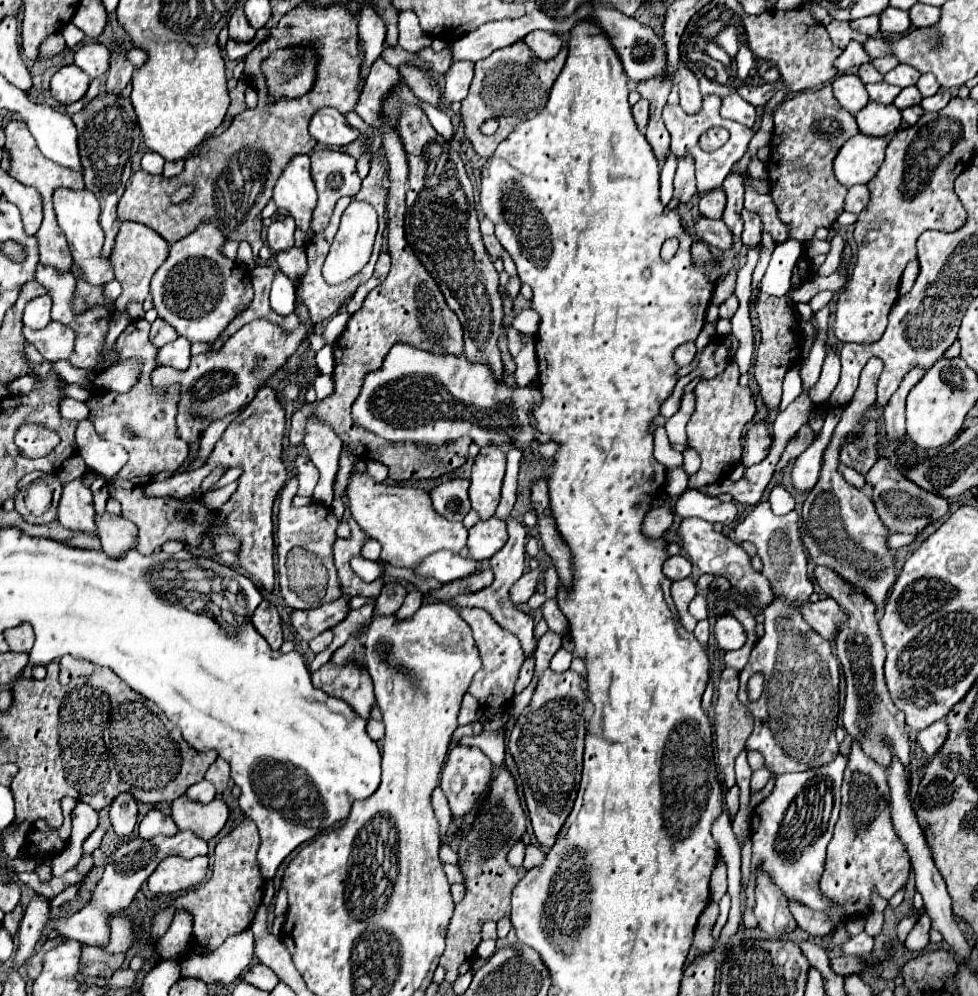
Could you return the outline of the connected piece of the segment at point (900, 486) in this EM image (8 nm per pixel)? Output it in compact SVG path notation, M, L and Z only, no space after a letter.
M881 458L873 470L865 476L865 482L873 488L873 494L871 494L871 500L877 508L877 514L879 518L883 520L883 524L891 530L891 532L911 532L911 534L917 534L921 532L925 526L937 522L937 520L943 520L947 514L949 514L949 508L951 508L951 502L947 498L941 498L941 496L935 496L923 488L919 488L917 484L905 480L891 464L887 458Z

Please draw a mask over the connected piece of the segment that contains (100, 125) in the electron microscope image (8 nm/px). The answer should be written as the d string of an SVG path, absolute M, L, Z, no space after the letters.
M101 90L93 100L89 100L77 114L73 114L71 120L75 122L75 128L79 132L79 152L83 162L85 188L91 190L101 202L101 226L105 232L103 258L107 258L113 250L115 236L121 226L115 210L131 176L131 146L139 146L141 130L137 126L137 116L131 100L119 94L109 94L105 90Z

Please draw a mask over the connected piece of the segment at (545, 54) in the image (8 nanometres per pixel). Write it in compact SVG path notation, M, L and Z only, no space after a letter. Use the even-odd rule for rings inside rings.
M533 30L523 40L539 58L555 58L555 54L559 54L563 46L563 40L559 34L545 32L545 30Z

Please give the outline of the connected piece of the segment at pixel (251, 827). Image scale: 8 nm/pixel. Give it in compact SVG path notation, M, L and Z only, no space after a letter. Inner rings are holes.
M245 818L225 838L221 838L217 842L211 878L205 884L201 884L201 886L185 892L183 896L179 896L171 908L159 912L153 918L153 928L151 928L153 940L159 940L167 932L167 928L173 920L173 912L179 908L191 912L195 918L195 922L193 922L193 944L205 944L211 950L215 950L215 946L223 944L225 938L247 930L253 922L257 906L261 904L263 884L265 884L263 876L259 874L259 866L255 862L257 848L259 848L257 826L251 818Z

